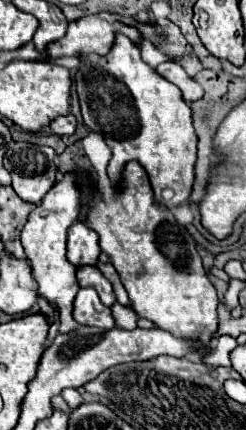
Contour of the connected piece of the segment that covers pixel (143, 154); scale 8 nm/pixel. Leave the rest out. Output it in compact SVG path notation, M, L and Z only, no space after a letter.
M116 33L114 45L106 55L80 55L80 67L76 73L76 91L82 107L82 117L88 129L102 133L108 147L112 149L112 159L108 165L108 177L112 185L118 185L122 169L128 161L138 161L152 183L156 201L162 207L182 205L190 199L192 185L194 185L194 163L196 163L196 143L198 137L192 127L190 107L184 101L180 89L166 81L156 69L142 61L140 49L122 33Z

